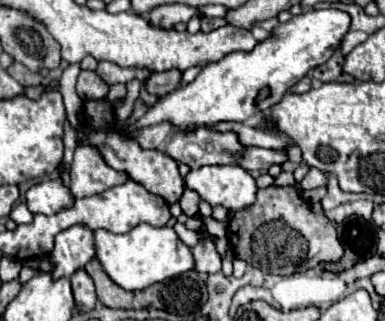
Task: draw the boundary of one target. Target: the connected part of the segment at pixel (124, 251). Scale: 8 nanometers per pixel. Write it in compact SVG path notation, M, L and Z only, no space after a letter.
M138 225L124 235L110 233L106 229L96 229L96 257L100 259L108 277L126 291L146 289L158 281L168 277L176 277L194 269L194 257L188 245L184 245L172 227L152 227L152 225Z

